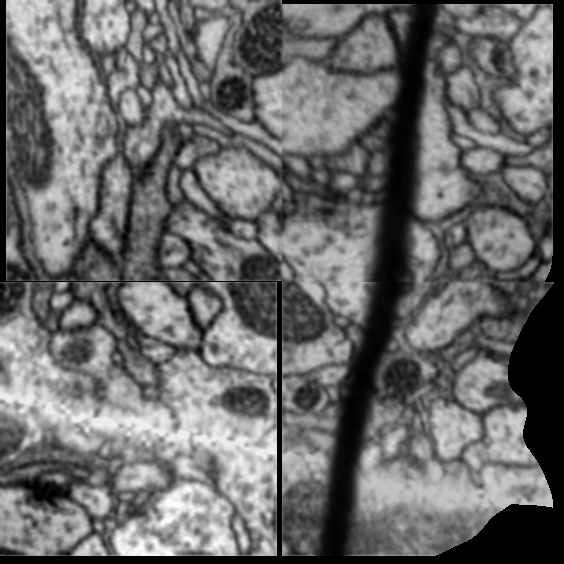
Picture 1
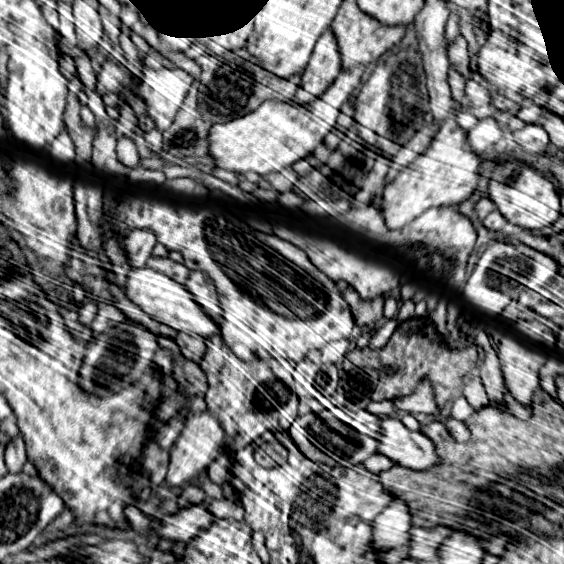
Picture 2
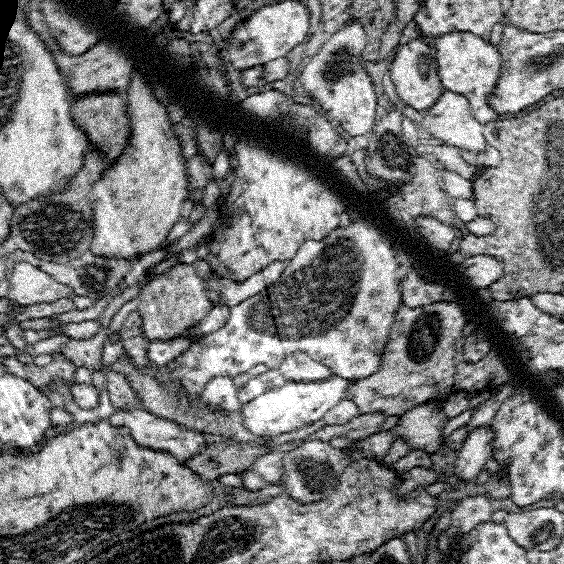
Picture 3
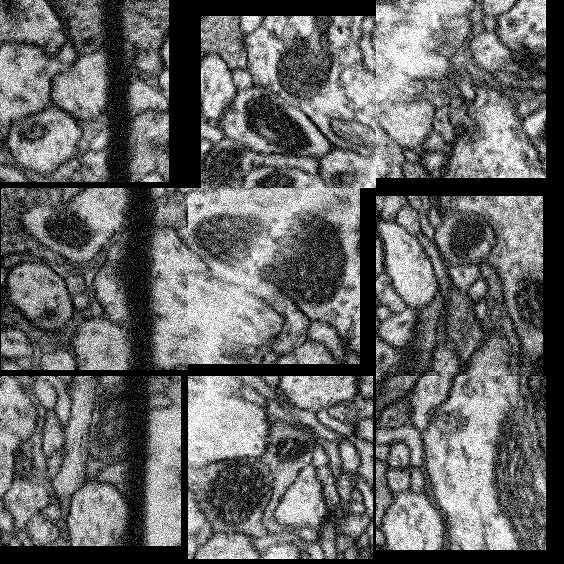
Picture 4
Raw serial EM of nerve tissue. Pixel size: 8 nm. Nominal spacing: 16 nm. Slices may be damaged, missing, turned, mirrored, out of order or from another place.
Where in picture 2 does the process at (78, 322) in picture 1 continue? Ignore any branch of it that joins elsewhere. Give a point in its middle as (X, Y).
(108, 317)

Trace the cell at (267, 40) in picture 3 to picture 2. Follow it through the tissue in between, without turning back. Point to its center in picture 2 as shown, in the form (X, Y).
(530, 201)

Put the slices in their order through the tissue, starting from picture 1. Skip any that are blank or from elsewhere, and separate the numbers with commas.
1, 3, 4, 2

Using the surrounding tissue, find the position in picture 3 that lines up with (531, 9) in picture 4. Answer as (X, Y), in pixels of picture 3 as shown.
(506, 558)

